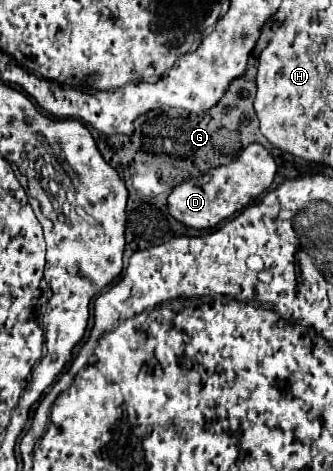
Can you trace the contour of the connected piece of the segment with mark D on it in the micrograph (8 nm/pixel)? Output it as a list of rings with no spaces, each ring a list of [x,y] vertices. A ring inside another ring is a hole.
[[[251,144],[247,150],[243,150],[243,154],[235,162],[231,162],[231,166],[213,168],[201,178],[191,178],[179,184],[167,198],[169,214],[189,228],[197,230],[213,228],[221,220],[245,208],[253,198],[263,194],[271,186],[275,172],[277,166],[269,152],[261,144]]]

